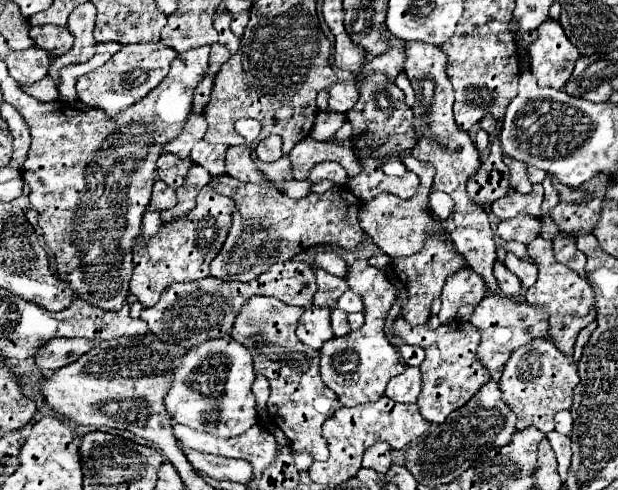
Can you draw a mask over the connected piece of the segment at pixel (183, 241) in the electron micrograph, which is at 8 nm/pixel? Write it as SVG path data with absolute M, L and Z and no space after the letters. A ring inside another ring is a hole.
M205 186L197 196L197 206L193 208L193 212L175 218L175 222L171 222L171 224L163 224L159 228L159 232L151 240L147 240L143 246L139 246L139 236L137 236L135 246L133 246L133 278L129 284L131 294L135 294L143 306L155 306L161 292L167 286L171 286L175 282L193 282L193 280L207 278L209 264L219 254L219 250L227 238L227 232L231 228L231 212L233 210L235 210L235 202L231 198L221 196L221 194L213 192L209 186Z

